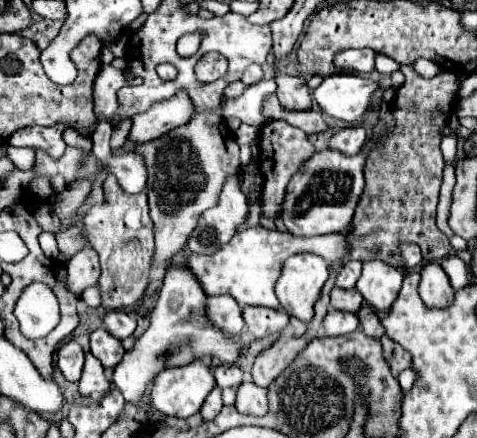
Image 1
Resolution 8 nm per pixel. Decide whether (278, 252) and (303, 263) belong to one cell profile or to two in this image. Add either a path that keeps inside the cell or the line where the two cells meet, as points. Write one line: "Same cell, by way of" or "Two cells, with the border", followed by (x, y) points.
Two cells, with the border (282, 309), (275, 293), (275, 285), (281, 276), (284, 262), (290, 256), (299, 253), (317, 254), (326, 260), (329, 265)

